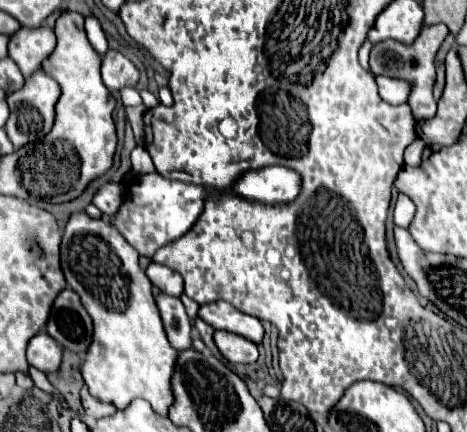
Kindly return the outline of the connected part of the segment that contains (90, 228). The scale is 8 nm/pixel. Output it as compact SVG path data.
M84 212L72 214L64 230L60 250L66 282L72 290L76 290L76 294L80 294L84 308L94 320L94 338L80 370L90 394L100 402L114 404L118 410L126 410L134 398L144 398L152 404L152 410L168 416L168 408L174 404L170 378L174 374L178 352L170 346L166 338L156 300L152 296L152 284L144 270L138 266L138 252L108 220L94 220Z

